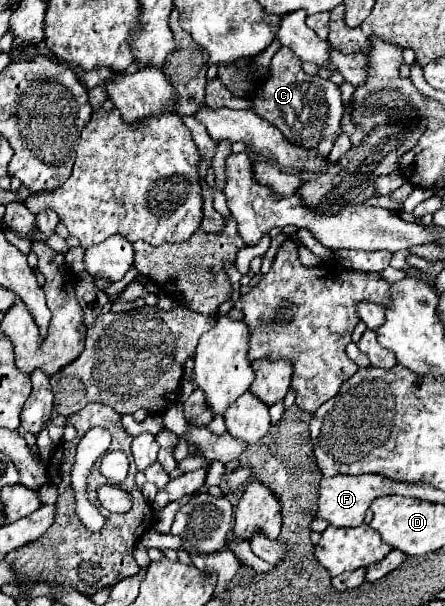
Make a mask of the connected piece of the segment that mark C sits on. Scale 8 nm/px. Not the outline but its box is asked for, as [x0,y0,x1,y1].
[250,46,344,150]

